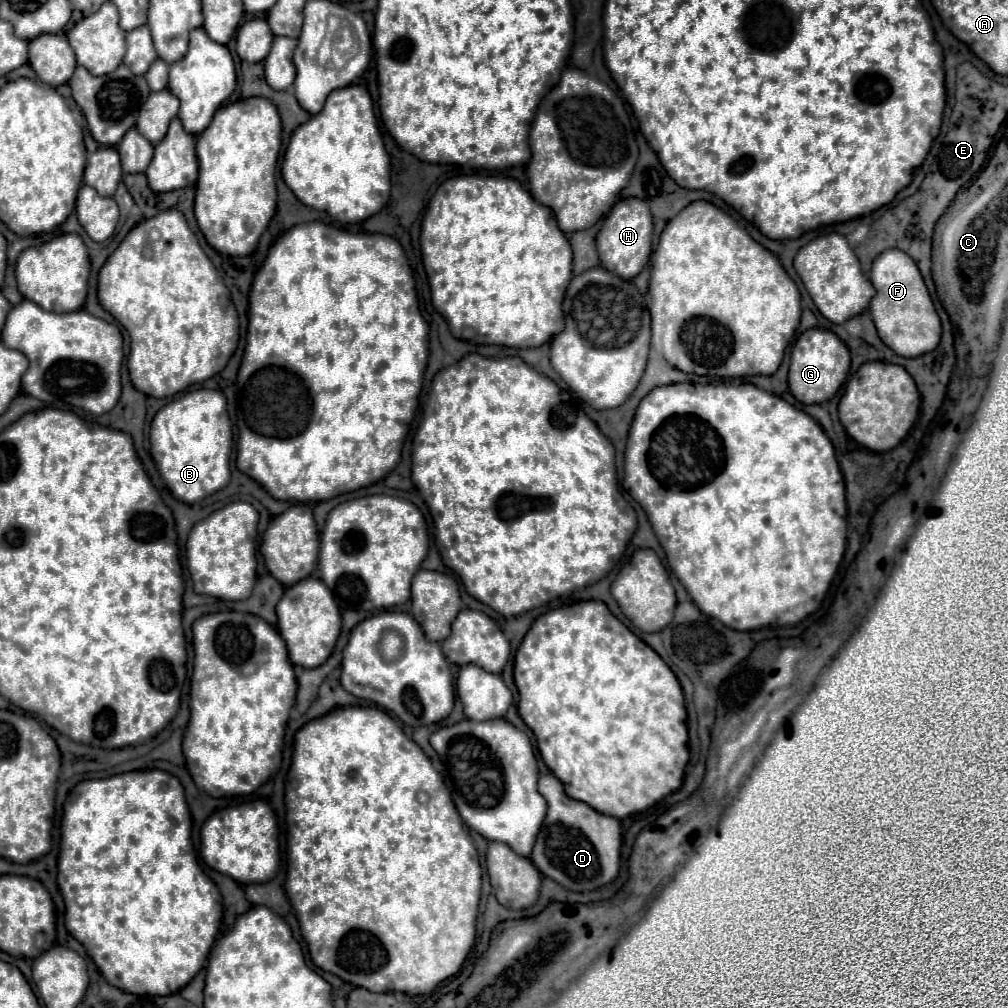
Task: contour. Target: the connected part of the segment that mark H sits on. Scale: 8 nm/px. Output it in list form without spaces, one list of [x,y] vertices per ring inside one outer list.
[[[635,197],[617,201],[611,207],[611,213],[607,215],[601,231],[597,233],[597,249],[599,249],[601,265],[609,273],[615,273],[623,279],[637,277],[643,271],[643,267],[649,263],[651,239],[653,239],[653,221],[647,203]]]

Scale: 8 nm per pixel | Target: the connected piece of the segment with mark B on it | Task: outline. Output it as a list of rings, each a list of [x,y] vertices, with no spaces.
[[[195,389],[167,403],[157,411],[151,423],[149,441],[159,475],[163,477],[175,499],[191,505],[229,483],[229,453],[233,433],[225,395],[221,391]]]

